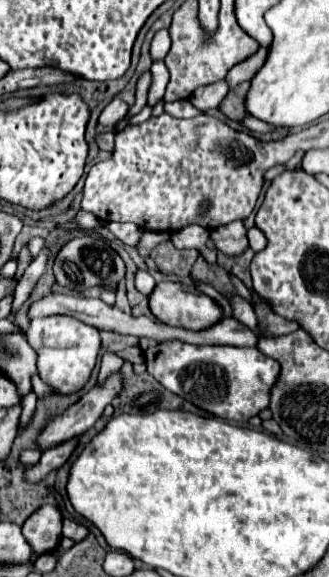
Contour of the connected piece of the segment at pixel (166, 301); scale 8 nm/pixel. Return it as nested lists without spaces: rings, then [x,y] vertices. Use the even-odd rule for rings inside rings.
[[[171,281],[155,285],[149,295],[149,309],[157,321],[185,329],[205,329],[221,319],[221,309],[211,297],[195,291],[193,285]]]

